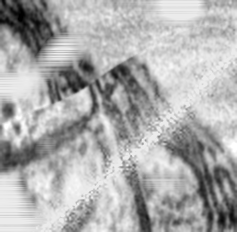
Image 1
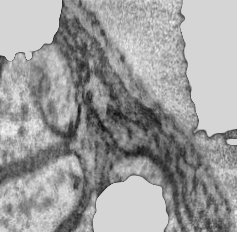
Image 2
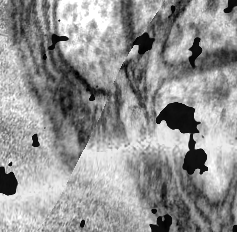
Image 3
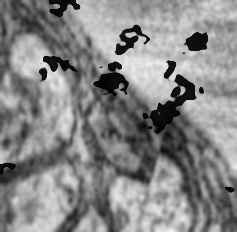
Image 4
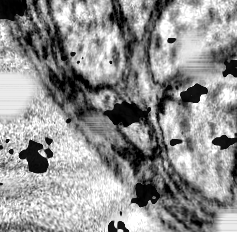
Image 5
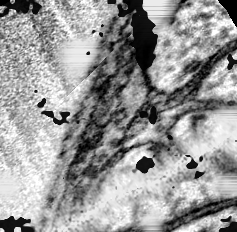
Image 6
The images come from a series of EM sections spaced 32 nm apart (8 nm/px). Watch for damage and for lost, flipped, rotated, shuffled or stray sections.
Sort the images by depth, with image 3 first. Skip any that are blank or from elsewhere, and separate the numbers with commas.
3, 5, 2, 6, 4, 1

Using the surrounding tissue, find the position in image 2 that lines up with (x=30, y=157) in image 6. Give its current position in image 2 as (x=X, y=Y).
(x=125, y=15)

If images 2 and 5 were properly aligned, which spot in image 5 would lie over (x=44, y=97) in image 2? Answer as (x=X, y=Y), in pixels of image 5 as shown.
(x=190, y=136)

